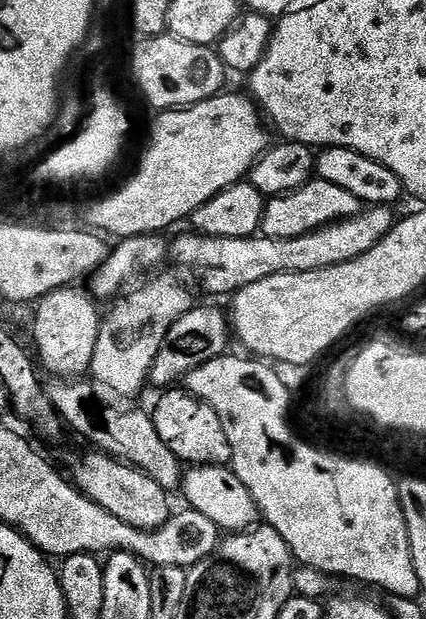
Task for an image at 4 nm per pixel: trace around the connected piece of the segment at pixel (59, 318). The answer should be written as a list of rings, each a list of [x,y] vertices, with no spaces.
[[[80,287],[59,289],[41,297],[37,304],[37,319],[30,328],[30,333],[36,336],[35,352],[39,364],[43,368],[45,365],[49,374],[80,379],[91,370],[102,313],[101,310],[96,310],[97,302],[85,290],[84,293]]]

